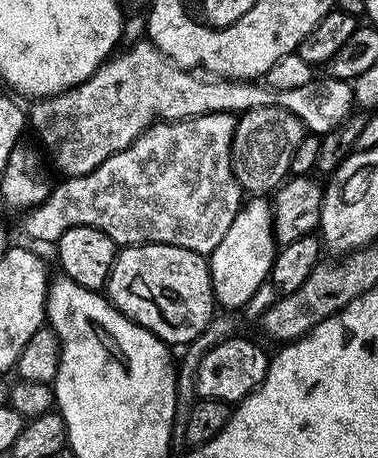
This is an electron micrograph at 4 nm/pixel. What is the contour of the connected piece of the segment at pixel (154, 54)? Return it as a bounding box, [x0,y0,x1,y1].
[27,41,354,177]

